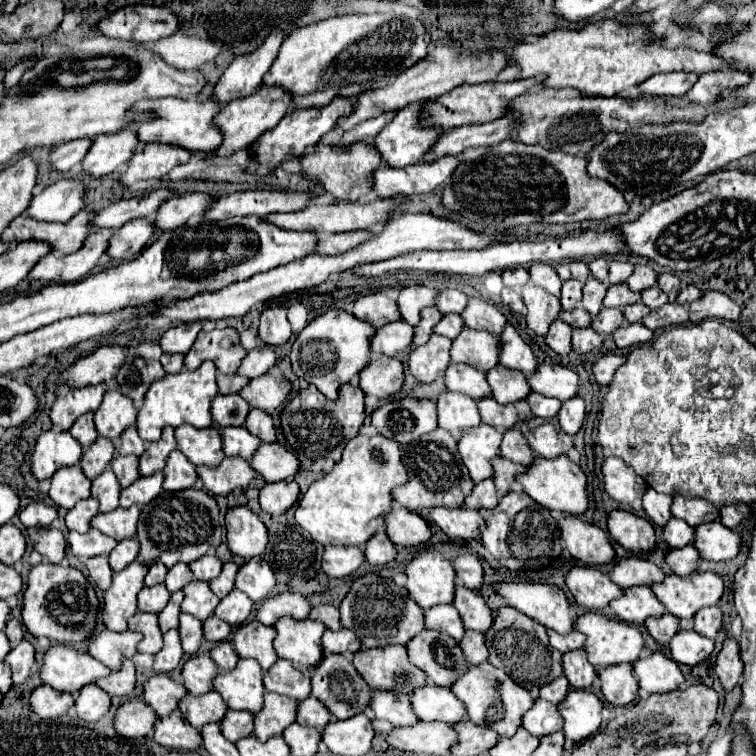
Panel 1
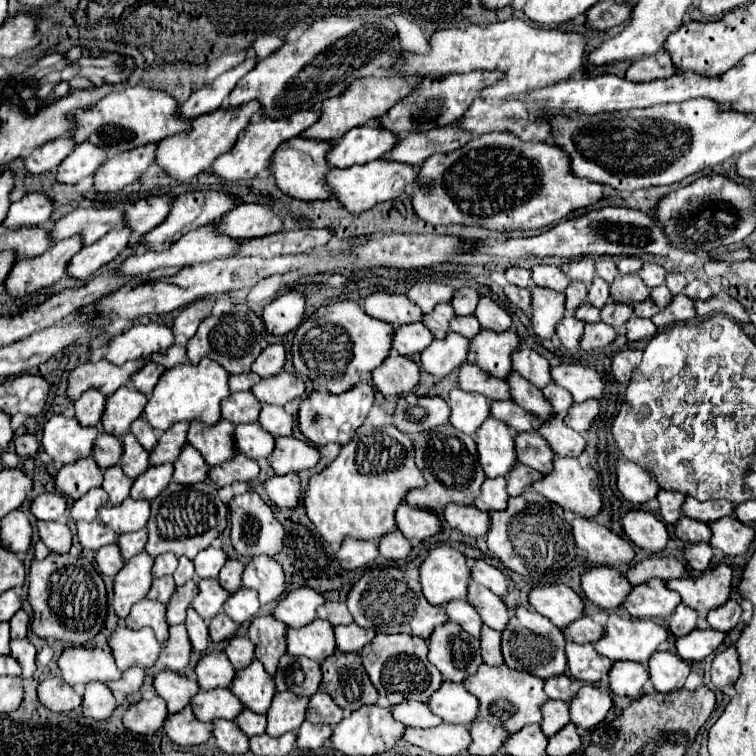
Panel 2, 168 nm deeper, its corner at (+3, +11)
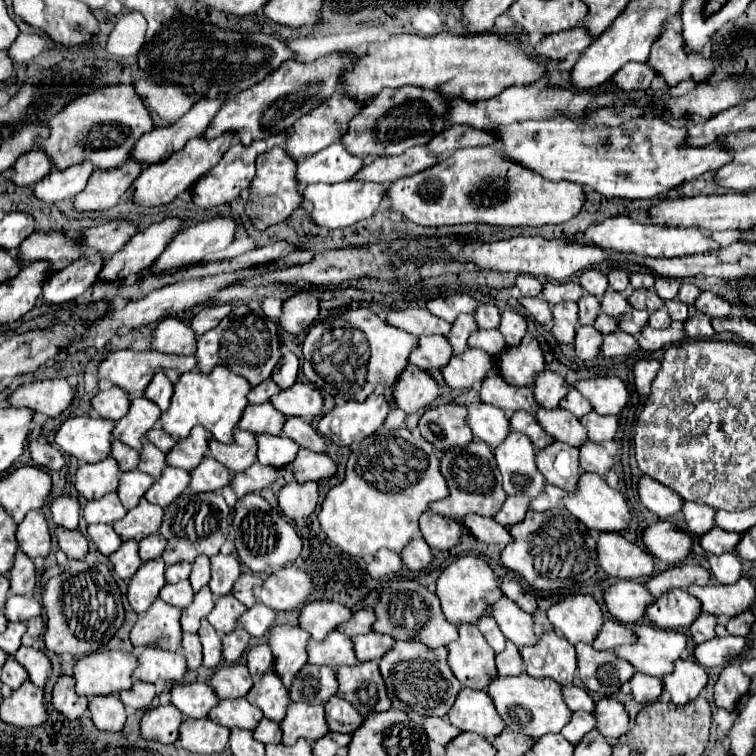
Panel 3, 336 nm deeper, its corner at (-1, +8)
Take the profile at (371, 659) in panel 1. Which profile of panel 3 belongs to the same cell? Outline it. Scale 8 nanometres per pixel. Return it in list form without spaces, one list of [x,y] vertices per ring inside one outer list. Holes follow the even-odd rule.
[[[397,641],[393,651],[389,651],[381,659],[381,675],[387,683],[389,699],[395,709],[409,713],[413,719],[417,717],[447,717],[455,697],[463,689],[459,679],[453,675],[447,663],[447,647],[439,647],[437,651],[427,649],[423,643],[413,641]]]

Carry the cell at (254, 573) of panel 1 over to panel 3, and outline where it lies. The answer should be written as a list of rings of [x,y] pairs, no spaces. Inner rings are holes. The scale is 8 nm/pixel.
[[[289,565],[267,577],[261,591],[257,591],[257,599],[273,611],[291,611],[303,607],[313,589],[311,577],[299,567]]]

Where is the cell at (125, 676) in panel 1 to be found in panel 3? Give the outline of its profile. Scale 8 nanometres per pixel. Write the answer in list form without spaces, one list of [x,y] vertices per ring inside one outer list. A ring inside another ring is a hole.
[[[135,681],[133,683],[133,689],[121,691],[119,697],[121,697],[123,705],[127,705],[131,709],[149,709],[151,707],[151,701],[155,697],[155,685]]]

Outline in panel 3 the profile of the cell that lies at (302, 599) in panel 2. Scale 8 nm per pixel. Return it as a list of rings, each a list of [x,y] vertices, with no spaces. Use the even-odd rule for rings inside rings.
[[[309,601],[299,615],[299,627],[309,631],[315,641],[323,641],[341,623],[349,621],[353,611],[335,601]]]

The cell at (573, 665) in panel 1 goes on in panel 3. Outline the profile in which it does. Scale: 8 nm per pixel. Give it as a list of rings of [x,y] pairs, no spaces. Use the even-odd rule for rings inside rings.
[[[577,643],[575,649],[579,679],[587,691],[597,693],[599,697],[615,697],[619,687],[635,675],[635,667],[613,655],[613,651],[597,651],[585,643]]]

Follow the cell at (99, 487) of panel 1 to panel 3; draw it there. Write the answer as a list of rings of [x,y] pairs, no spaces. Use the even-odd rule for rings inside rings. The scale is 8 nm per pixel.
[[[139,469],[121,473],[121,483],[119,483],[119,499],[123,503],[125,509],[133,509],[139,505],[139,501],[143,499],[145,491],[155,483],[155,479]]]

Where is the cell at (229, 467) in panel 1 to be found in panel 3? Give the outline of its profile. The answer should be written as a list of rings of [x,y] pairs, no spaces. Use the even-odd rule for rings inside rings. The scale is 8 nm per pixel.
[[[255,463],[253,467],[249,467],[243,473],[237,473],[233,477],[233,491],[237,493],[237,497],[243,497],[247,493],[259,493],[265,487],[273,485],[277,481],[277,469],[273,467],[263,467],[261,463]]]

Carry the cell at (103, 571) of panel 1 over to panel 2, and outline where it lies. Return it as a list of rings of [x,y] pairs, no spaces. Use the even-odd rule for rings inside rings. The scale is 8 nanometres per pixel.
[[[109,544],[105,548],[99,548],[95,552],[95,562],[97,562],[99,570],[107,576],[115,576],[123,568],[123,558],[119,554],[117,544]]]

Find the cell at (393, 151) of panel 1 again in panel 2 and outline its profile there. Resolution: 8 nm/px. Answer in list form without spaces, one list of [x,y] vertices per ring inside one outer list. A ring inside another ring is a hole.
[[[371,120],[369,124],[361,124],[357,128],[351,128],[329,152],[329,160],[337,168],[349,168],[353,164],[365,164],[371,160],[379,160],[387,152],[391,152],[397,146],[397,134],[387,132],[377,124],[377,120]]]

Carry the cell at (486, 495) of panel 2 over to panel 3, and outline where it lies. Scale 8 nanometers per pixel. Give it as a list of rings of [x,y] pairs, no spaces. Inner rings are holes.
[[[515,495],[515,497],[507,497],[505,507],[495,515],[495,521],[501,523],[503,527],[511,527],[517,525],[525,519],[527,511],[531,511],[531,499],[529,495]]]

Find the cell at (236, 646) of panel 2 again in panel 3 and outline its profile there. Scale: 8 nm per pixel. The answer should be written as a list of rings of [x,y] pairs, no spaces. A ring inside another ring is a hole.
[[[267,643],[257,645],[247,653],[247,667],[253,677],[261,677],[263,673],[267,673],[273,667],[273,663],[275,663],[275,659],[273,659],[273,653]]]

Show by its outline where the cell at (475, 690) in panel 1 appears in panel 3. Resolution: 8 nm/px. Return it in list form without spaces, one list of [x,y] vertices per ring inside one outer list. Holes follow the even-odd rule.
[[[521,673],[517,677],[497,677],[487,687],[487,693],[509,729],[517,729],[523,735],[539,739],[547,733],[561,733],[561,729],[571,721],[573,711],[565,707],[561,689],[563,687],[553,679],[533,679],[527,673]]]

